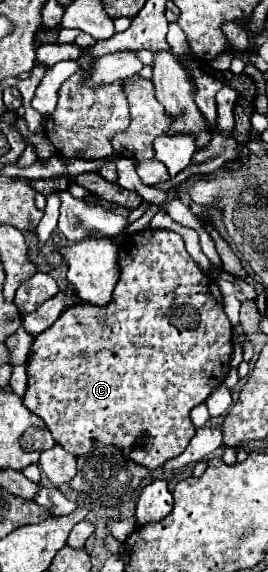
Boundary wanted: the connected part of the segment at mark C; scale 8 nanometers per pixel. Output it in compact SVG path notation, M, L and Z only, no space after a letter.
M142 230L136 234L128 234L124 242L118 248L120 254L120 282L116 284L116 290L112 294L112 302L106 306L92 306L86 302L74 304L62 312L62 316L42 334L34 338L34 344L30 346L30 356L26 362L26 374L28 374L28 388L24 398L24 406L30 408L34 414L38 414L48 430L52 432L56 444L60 444L66 452L74 456L82 456L92 452L94 448L102 446L118 446L122 450L122 456L132 460L140 458L140 464L156 464L156 468L164 466L168 460L180 456L184 448L190 444L192 436L196 434L196 428L190 420L190 410L198 404L202 404L214 386L220 386L230 370L230 356L232 356L232 326L228 316L222 308L222 294L214 280L200 272L200 268L194 264L194 260L188 256L184 248L184 240L180 234L174 234L170 230Z

